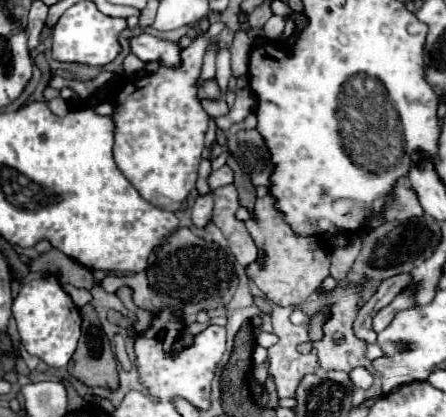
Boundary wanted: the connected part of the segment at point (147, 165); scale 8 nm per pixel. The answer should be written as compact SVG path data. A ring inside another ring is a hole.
M212 23L208 31L200 33L186 49L180 51L178 67L160 65L158 71L144 75L144 85L136 87L124 101L116 101L114 113L110 115L114 121L114 161L118 169L126 175L126 179L146 201L166 211L178 211L198 179L204 135L210 121L210 115L204 111L198 99L198 77L204 61L204 51L210 45L210 39L222 29L224 29L222 23Z

